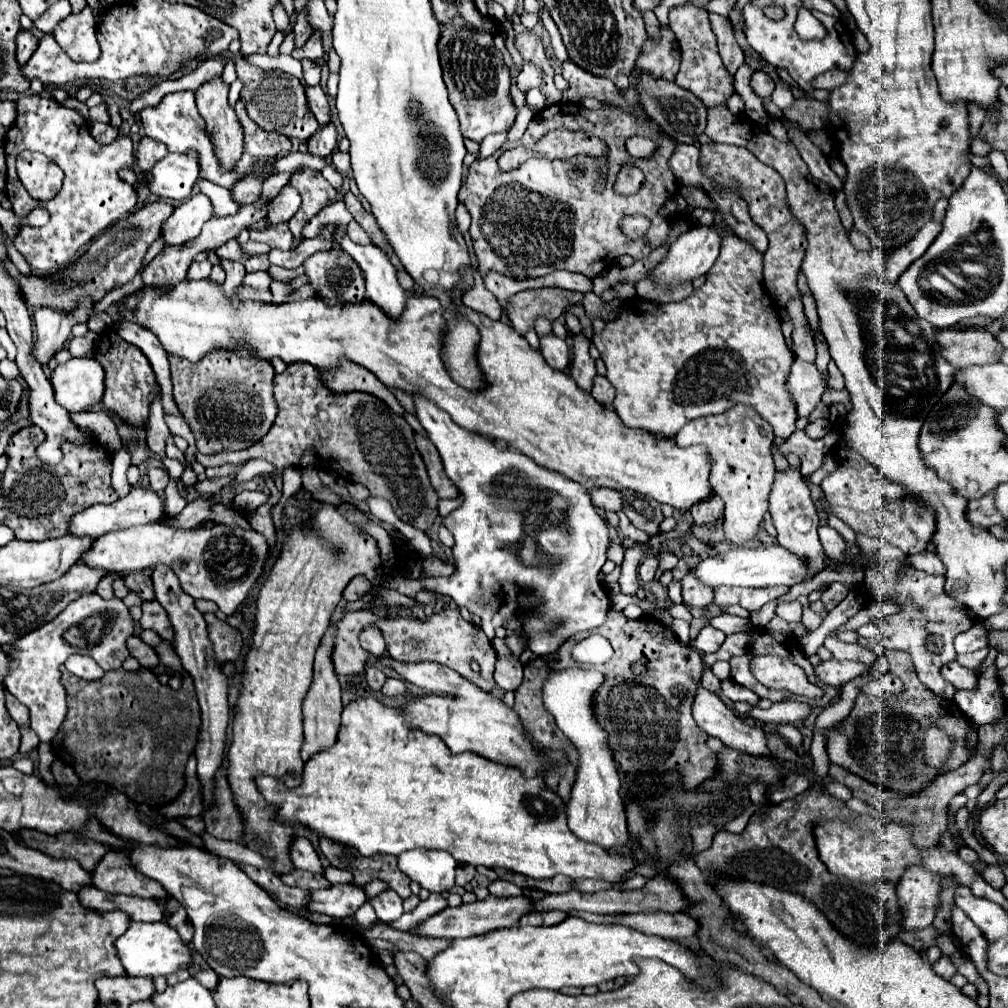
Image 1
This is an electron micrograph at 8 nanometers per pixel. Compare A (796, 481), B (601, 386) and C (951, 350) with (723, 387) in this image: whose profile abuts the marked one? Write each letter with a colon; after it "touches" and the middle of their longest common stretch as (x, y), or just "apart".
A: apart
B: touches (611, 386)
C: apart

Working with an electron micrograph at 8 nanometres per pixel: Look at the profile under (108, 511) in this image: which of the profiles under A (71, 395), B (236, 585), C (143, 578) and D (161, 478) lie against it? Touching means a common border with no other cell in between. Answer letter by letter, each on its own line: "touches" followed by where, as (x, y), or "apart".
A: apart
B: touches (124, 528)
C: apart
D: touches (154, 491)

